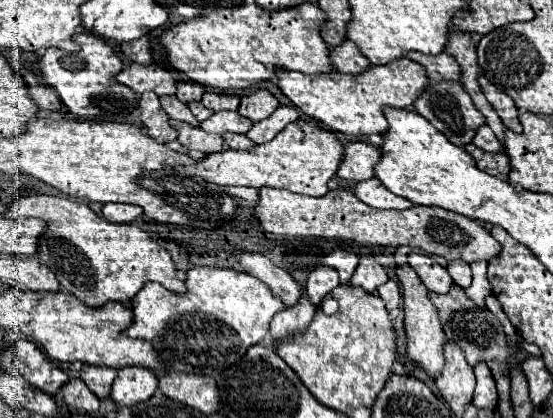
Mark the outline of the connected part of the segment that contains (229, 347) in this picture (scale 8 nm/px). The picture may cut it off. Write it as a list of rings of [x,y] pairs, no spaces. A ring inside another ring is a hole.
[[[196,267],[196,269],[190,269],[186,275],[188,275],[186,279],[188,291],[182,295],[170,293],[162,289],[158,283],[146,283],[146,289],[142,289],[132,299],[134,323],[126,329],[126,335],[150,341],[160,353],[166,367],[170,367],[172,371],[214,377],[216,373],[222,373],[238,359],[242,359],[252,345],[260,343],[268,333],[272,317],[284,311],[286,305],[262,281],[258,281],[248,273],[240,273],[236,269]]]

